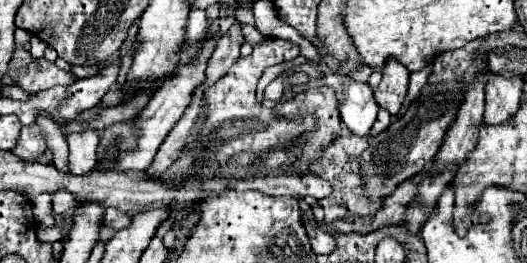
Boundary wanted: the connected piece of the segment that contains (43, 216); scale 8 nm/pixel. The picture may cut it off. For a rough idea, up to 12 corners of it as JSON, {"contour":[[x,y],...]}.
{"contour":[[52,196],[32,198],[34,218],[40,226],[56,226]]}

